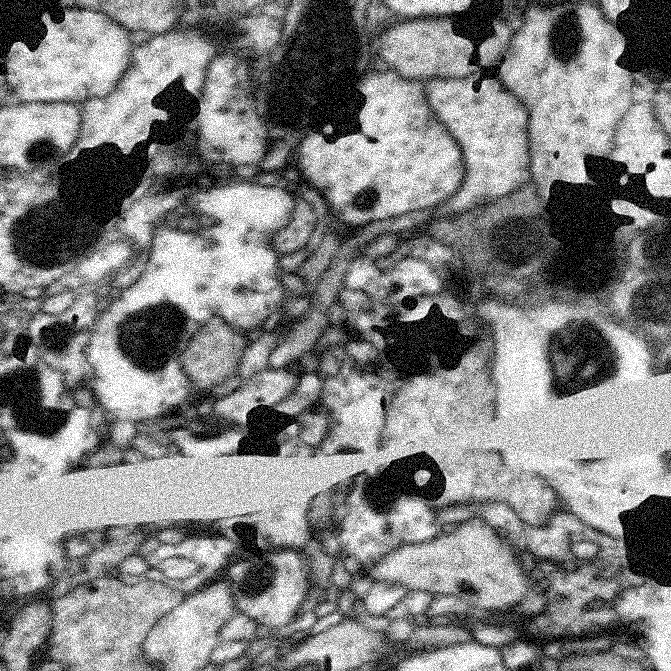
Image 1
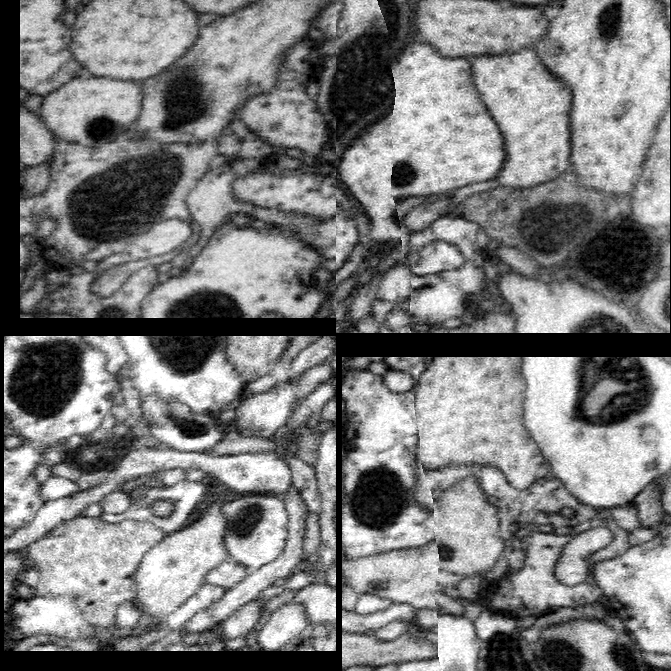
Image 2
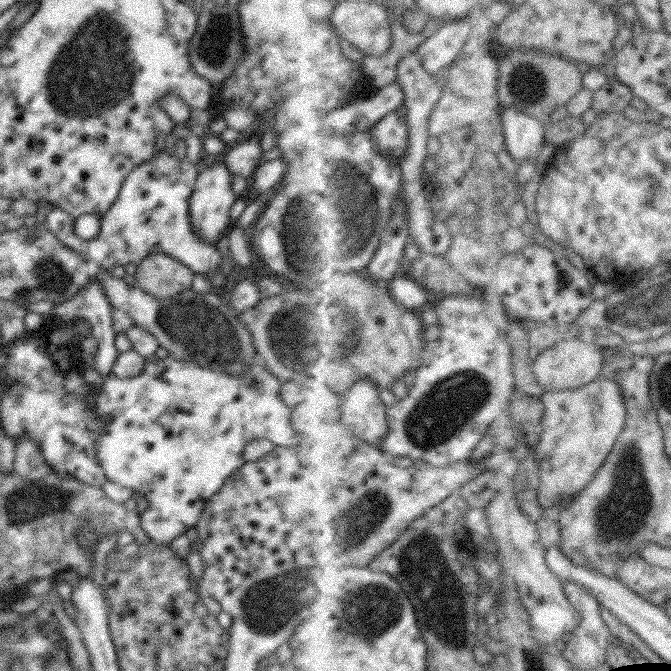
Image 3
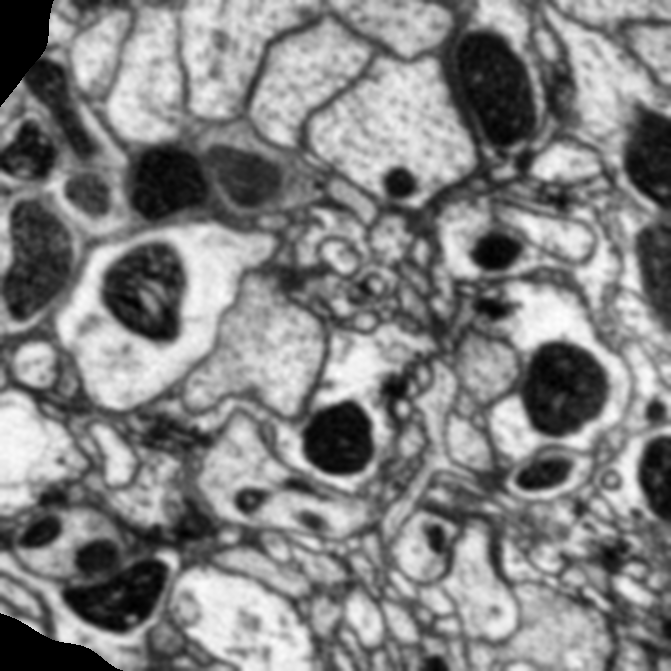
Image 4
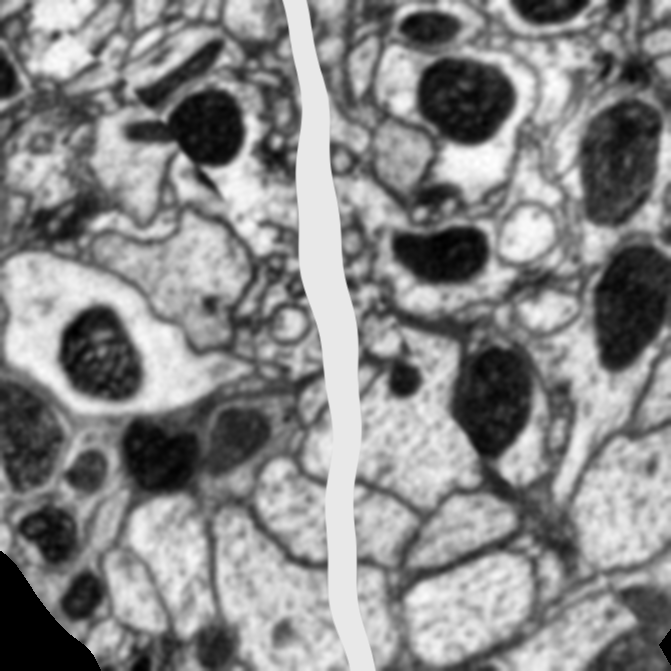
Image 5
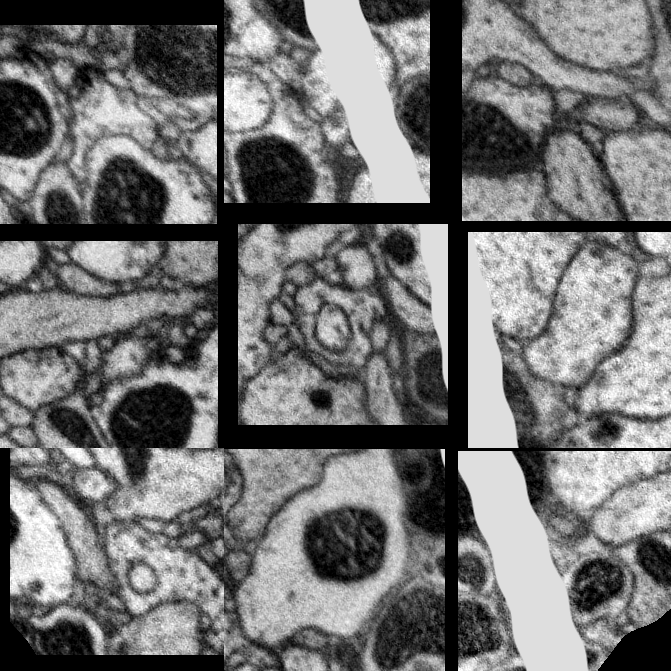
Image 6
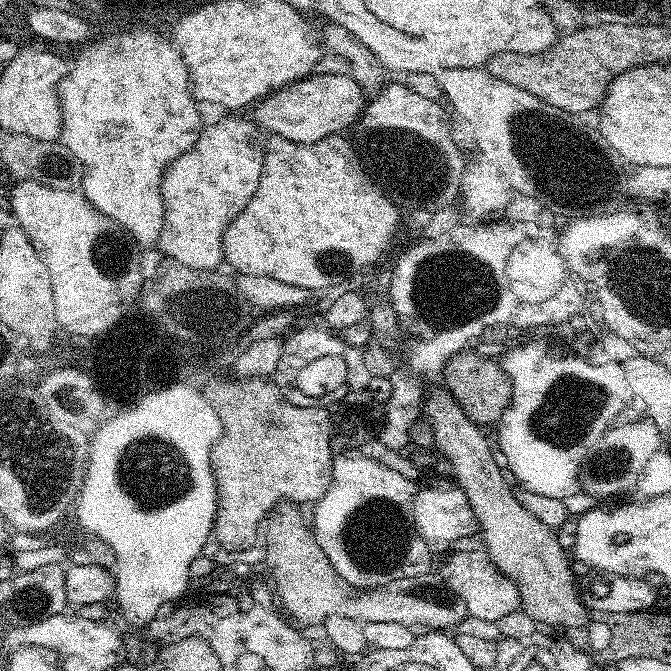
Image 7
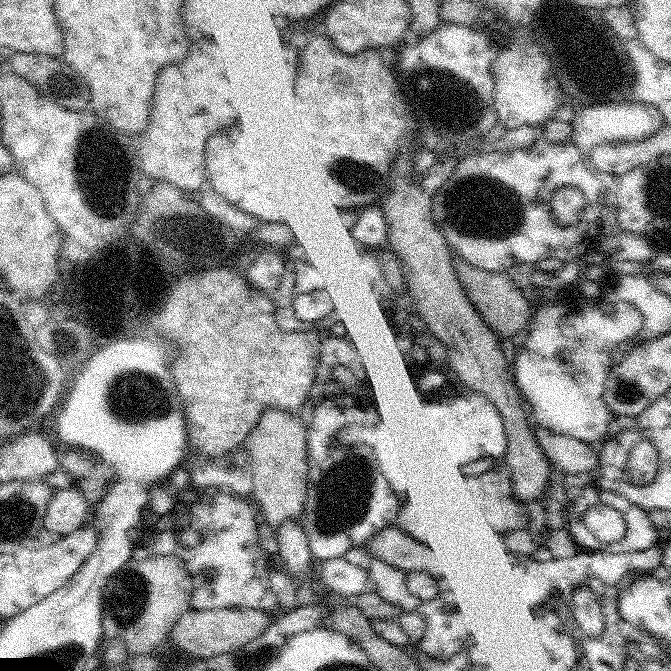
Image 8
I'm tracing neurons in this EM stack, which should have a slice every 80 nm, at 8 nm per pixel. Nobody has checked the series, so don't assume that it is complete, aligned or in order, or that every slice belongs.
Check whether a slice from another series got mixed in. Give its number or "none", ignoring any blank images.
3

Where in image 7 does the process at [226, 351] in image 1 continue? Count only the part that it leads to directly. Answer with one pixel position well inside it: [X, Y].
[482, 389]

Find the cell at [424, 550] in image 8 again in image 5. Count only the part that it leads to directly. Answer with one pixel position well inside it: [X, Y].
[129, 155]

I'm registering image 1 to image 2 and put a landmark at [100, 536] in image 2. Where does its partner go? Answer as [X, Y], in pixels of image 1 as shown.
[116, 595]

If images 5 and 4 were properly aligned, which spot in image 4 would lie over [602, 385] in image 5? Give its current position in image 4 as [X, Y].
[600, 75]

